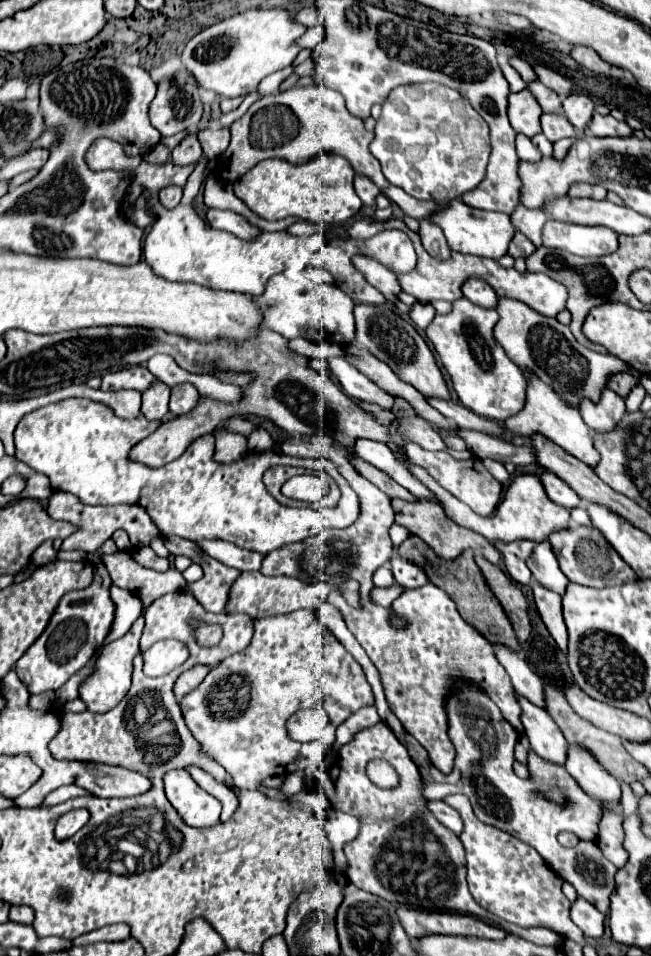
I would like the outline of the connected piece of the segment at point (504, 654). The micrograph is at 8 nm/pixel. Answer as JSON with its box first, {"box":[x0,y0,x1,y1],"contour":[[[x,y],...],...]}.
{"box":[498,646,546,708],"contour":[[[498,646],[498,660],[504,666],[504,670],[508,672],[514,690],[528,698],[530,702],[534,702],[540,708],[546,708],[546,698],[544,698],[544,682],[528,668],[528,664],[512,650],[508,650],[506,646]]]}

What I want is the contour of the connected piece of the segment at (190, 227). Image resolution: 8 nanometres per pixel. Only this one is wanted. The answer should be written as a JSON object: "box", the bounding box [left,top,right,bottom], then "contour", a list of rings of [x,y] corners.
{"box":[144,156,298,294],"contour":[[[206,156],[200,158],[196,170],[190,174],[184,186],[184,198],[180,206],[164,212],[164,206],[156,202],[156,196],[148,200],[148,210],[152,212],[150,232],[144,240],[144,260],[148,266],[166,280],[172,282],[194,282],[212,290],[240,292],[240,294],[262,294],[264,284],[270,276],[282,272],[282,242],[284,242],[284,264],[298,244],[298,236],[280,232],[262,232],[254,240],[242,240],[224,230],[208,228],[208,224],[196,214],[192,202],[198,194],[204,178]]]}

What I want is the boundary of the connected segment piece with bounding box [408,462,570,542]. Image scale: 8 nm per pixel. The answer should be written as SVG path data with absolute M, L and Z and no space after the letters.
M408 462L408 468L410 468L410 472L412 472L420 482L424 482L424 484L442 500L444 510L446 510L446 514L448 514L452 520L456 520L456 522L458 522L460 526L464 526L464 528L470 528L470 530L486 536L488 540L496 540L496 538L498 538L498 540L504 540L504 542L514 542L514 540L534 540L534 542L542 542L542 540L546 540L552 532L556 532L556 530L560 530L560 528L568 528L570 512L568 512L566 508L558 506L558 504L552 504L552 500L546 496L544 488L542 488L542 482L540 482L540 478L538 478L536 474L520 474L520 476L516 476L516 478L510 482L510 486L506 488L504 498L502 498L502 502L498 504L496 512L494 512L492 516L484 518L484 516L478 516L476 512L472 512L468 506L460 504L460 502L458 502L456 498L452 498L452 494L448 494L446 490L440 490L440 486L436 486L436 484L428 478L428 474L424 474L424 470L420 470L418 466L412 466L412 464Z

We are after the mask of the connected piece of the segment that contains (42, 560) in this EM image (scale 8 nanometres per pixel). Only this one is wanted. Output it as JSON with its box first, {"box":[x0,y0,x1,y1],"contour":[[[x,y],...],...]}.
{"box":[31,541,57,566],"contour":[[[44,541],[32,554],[31,562],[36,566],[45,565],[57,558],[57,551],[53,547],[53,541]]]}

